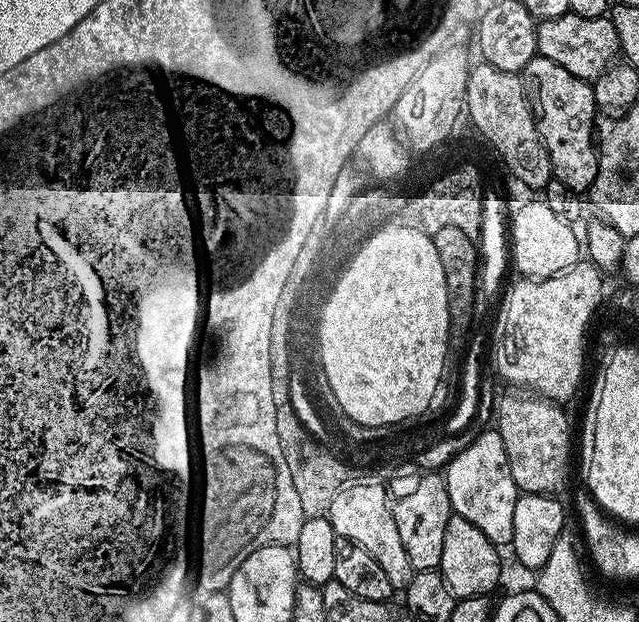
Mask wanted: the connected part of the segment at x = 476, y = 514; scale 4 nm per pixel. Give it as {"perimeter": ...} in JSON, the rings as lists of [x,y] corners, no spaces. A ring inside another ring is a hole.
{"perimeter":[[[491,427],[484,433],[475,433],[471,441],[445,466],[449,503],[454,516],[469,519],[477,531],[485,534],[494,545],[510,546],[513,539],[513,507],[521,496],[509,471],[509,455],[501,443],[498,428]]]}

